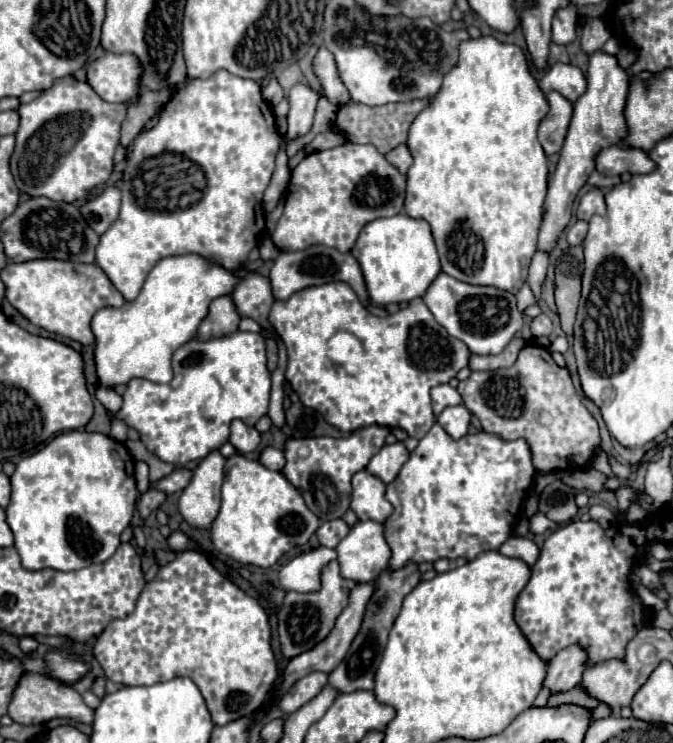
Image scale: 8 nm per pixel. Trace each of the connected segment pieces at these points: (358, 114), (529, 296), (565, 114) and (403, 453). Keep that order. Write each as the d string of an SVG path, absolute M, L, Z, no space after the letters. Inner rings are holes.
M415 99L411 103L387 103L387 105L379 105L379 107L367 107L361 103L347 103L347 105L339 105L335 127L347 135L347 141L375 145L377 151L385 155L391 149L395 149L397 145L407 141L407 131L409 131L411 121L425 105L427 105L425 99L421 99L421 101Z
M527 283L519 289L519 293L517 293L515 297L517 297L517 307L519 307L519 311L525 311L529 305L535 303L535 297L533 297L533 293L531 293L531 289L529 289Z
M555 91L549 93L547 99L549 99L549 113L541 119L537 137L545 155L553 155L559 153L563 147L563 139L567 135L567 127L573 115L573 105Z
M401 441L393 443L393 445L385 445L367 465L367 471L375 477L379 477L383 483L391 483L399 469L403 467L403 463L409 459L409 451L405 449L405 445Z

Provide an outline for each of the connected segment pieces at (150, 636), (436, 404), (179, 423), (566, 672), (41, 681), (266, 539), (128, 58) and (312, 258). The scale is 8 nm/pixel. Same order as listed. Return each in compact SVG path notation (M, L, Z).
M181 551L177 553L177 557L163 565L159 569L159 573L155 575L153 581L145 583L145 589L141 591L137 603L135 603L135 609L131 615L127 615L125 619L113 619L105 631L97 637L97 643L93 647L93 655L95 659L101 663L105 675L115 681L115 683L121 683L121 685L155 685L159 681L171 681L175 677L189 677L195 681L195 685L201 689L205 701L207 701L207 709L213 717L213 723L215 725L227 725L235 719L241 719L241 717L247 717L251 713L255 713L267 699L267 693L271 689L271 685L275 683L277 679L277 663L275 663L275 655L273 655L273 649L271 649L271 627L269 627L269 615L271 615L271 609L263 607L257 599L249 597L245 591L241 591L235 583L231 583L229 579L225 579L209 561L203 553L197 553L197 551Z
M437 385L437 387L431 389L431 403L433 403L433 413L439 415L445 407L459 405L461 395L451 385Z
M237 331L221 339L209 339L209 341L191 339L189 343L185 343L175 351L173 369L175 377L169 385L151 383L147 379L131 379L123 393L123 407L113 415L121 419L125 425L139 431L147 451L157 455L161 461L183 467L189 461L203 459L209 451L219 449L223 443L227 443L229 423L233 419L239 417L243 423L251 427L261 419L261 415L267 413L271 373L267 371L265 339L261 333Z
M579 645L565 647L549 661L545 687L549 687L551 693L569 691L581 683L585 667L587 667L587 651Z
M25 673L9 703L9 717L21 725L41 725L51 719L71 719L77 723L93 723L93 709L87 707L73 687L63 687L39 673Z
M239 453L227 459L221 507L209 527L217 551L245 565L271 567L293 547L305 545L317 527L319 517L307 509L301 493L279 471L269 471Z
M105 53L87 67L87 81L109 103L127 103L141 93L139 59L135 55Z
M313 245L313 247L307 247L303 251L293 251L293 253L279 253L279 257L275 259L275 263L271 267L269 279L271 279L273 295L279 301L287 301L293 293L297 293L305 287L323 285L323 283L331 283L331 281L345 281L355 289L361 303L369 305L369 297L365 291L365 281L363 281L363 273L359 269L359 263L353 259L351 253L339 253L337 249L325 247L325 245Z

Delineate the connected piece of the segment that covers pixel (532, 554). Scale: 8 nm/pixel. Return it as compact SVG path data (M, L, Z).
M517 535L511 537L511 539L507 539L501 545L499 553L509 555L509 557L519 557L527 565L533 565L539 559L539 547L529 537L517 537Z

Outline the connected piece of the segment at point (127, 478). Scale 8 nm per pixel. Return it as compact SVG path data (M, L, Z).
M67 431L67 433L59 433L55 435L41 451L37 451L35 455L29 455L25 459L21 459L17 463L17 469L15 473L11 475L11 503L7 507L7 523L15 535L15 549L21 557L21 565L29 571L37 571L37 569L45 569L45 567L51 567L51 569L57 569L57 571L77 571L77 569L83 569L91 563L103 563L107 561L115 549L119 547L119 535L121 531L131 523L131 517L135 513L135 503L137 503L137 497L139 497L139 491L135 487L135 461L133 457L129 455L129 451L125 449L123 443L107 437L107 435L101 435L101 433L87 433L87 431Z

